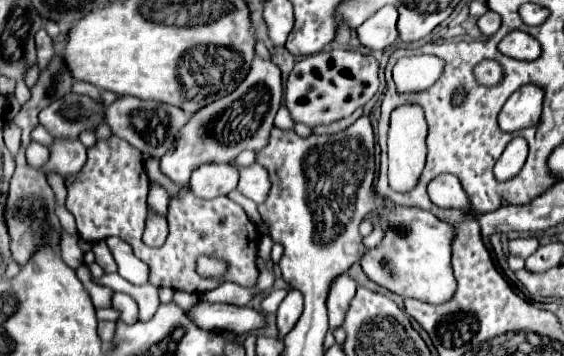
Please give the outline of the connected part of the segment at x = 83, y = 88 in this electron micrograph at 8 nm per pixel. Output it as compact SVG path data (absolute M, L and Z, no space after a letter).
M77 81L73 84L71 91L76 92L77 94L89 95L95 101L101 102L98 89L92 84Z

